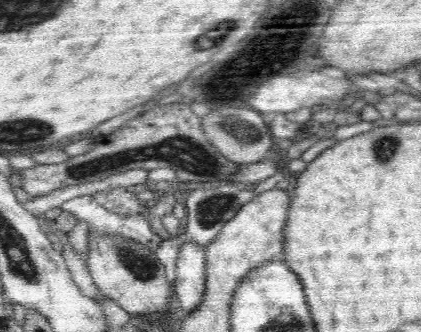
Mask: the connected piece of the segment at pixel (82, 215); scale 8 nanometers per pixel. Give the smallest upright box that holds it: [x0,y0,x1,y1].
[61,196,163,253]

